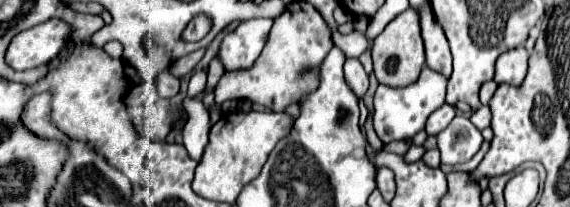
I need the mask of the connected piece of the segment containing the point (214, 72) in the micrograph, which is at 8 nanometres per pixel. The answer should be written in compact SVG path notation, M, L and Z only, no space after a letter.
M213 62L210 63L209 65L209 70L207 71L207 89L213 89L215 85L219 82L219 79L223 76L225 73L225 70L220 67L217 67L213 65Z

